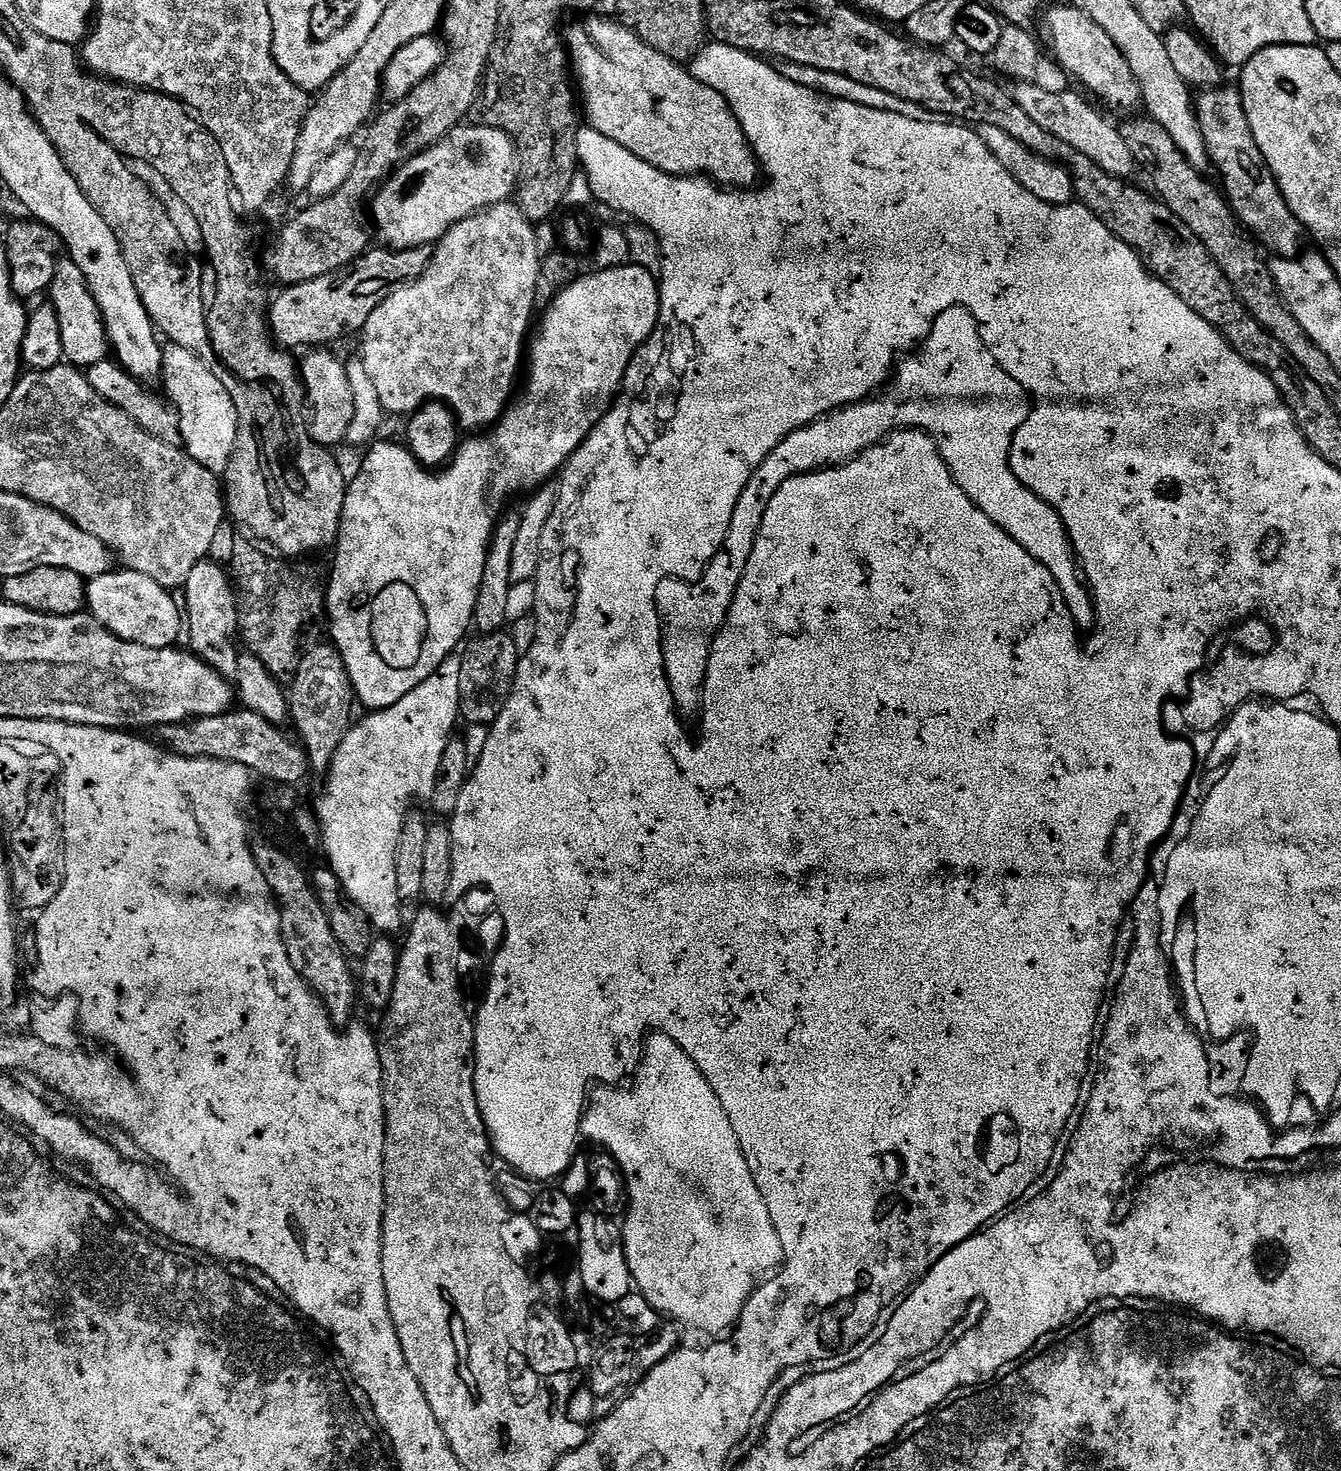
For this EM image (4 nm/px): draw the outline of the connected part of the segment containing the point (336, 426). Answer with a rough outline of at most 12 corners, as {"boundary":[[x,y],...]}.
{"boundary":[[312,350],[299,365],[315,444],[347,439],[354,394],[345,361]]}

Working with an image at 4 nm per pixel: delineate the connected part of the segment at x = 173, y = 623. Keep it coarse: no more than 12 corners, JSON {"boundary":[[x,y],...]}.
{"boundary":[[109,570],[86,608],[112,635],[147,648],[182,636],[182,608],[152,578]]}

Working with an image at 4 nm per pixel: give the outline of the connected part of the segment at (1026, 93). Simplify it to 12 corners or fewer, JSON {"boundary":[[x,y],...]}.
{"boundary":[[1079,91],[1011,93],[1030,122],[1106,174],[1137,171],[1126,138]]}

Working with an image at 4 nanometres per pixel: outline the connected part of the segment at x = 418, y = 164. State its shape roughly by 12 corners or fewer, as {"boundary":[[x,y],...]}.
{"boundary":[[451,128],[379,189],[393,248],[435,245],[517,191],[512,137]]}

